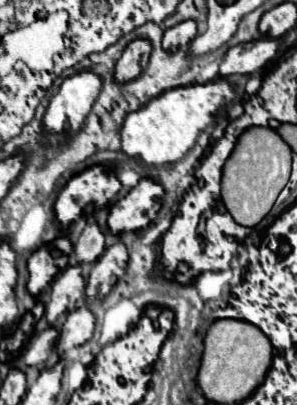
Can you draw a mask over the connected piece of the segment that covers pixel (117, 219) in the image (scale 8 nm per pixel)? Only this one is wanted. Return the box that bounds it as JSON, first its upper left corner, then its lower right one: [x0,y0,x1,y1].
[109,177,165,235]

